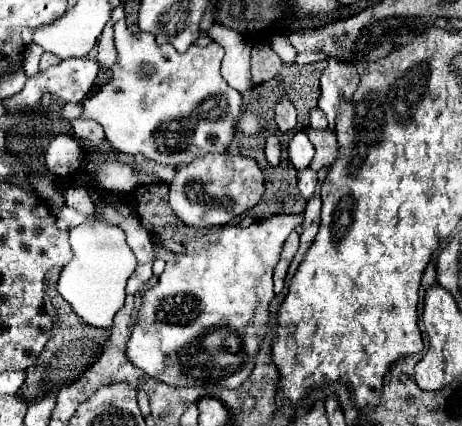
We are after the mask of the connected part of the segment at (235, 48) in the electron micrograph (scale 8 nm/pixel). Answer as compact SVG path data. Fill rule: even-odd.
M214 24L206 34L226 50L226 56L224 56L224 60L222 60L222 78L224 78L232 88L236 88L238 92L248 90L248 88L250 88L250 48L252 48L252 46L250 46L238 32L230 30L230 28L224 28L224 26L218 26L218 24Z

